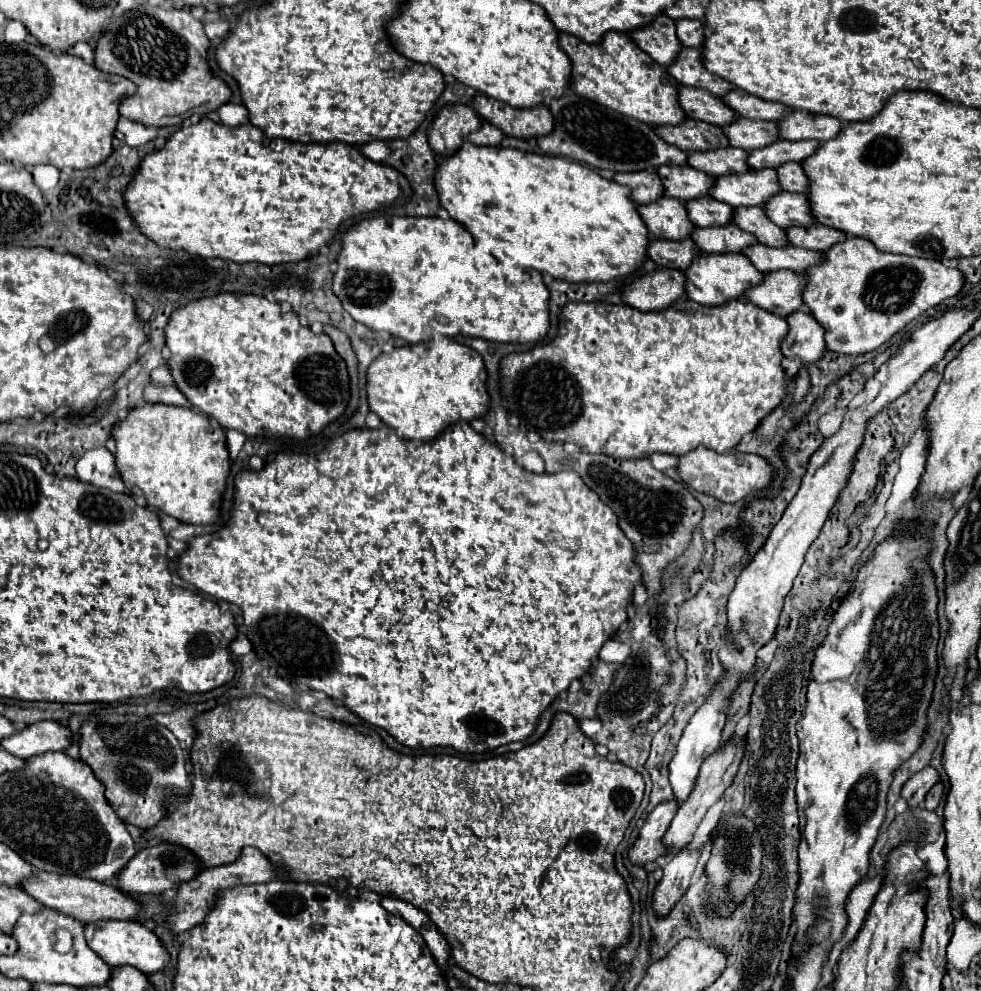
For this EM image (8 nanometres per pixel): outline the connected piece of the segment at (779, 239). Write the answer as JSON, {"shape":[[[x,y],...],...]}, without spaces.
{"shape":[[[735,209],[733,211],[733,223],[737,227],[741,227],[747,233],[753,233],[761,243],[769,245],[769,247],[785,247],[789,245],[789,239],[785,237],[785,229],[773,225],[773,221],[769,221],[765,209]]]}

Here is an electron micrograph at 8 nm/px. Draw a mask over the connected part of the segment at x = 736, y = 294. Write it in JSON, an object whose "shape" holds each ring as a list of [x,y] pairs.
{"shape":[[[721,253],[721,255],[703,255],[693,261],[693,265],[685,271],[687,275],[687,295],[689,299],[705,305],[705,307],[715,307],[715,305],[725,305],[733,299],[741,299],[745,291],[749,291],[753,285],[761,285],[763,273],[743,255],[743,253]]]}

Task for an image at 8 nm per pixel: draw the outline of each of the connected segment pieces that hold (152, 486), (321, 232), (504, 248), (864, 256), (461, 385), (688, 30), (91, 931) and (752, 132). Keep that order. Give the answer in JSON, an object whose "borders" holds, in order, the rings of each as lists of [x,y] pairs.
{"borders":[[[[143,405],[133,409],[121,425],[113,427],[113,439],[117,443],[115,459],[117,469],[121,473],[123,483],[129,491],[137,497],[145,497],[147,505],[157,507],[165,515],[171,515],[183,523],[191,525],[213,525],[221,517],[221,503],[223,493],[227,489],[227,477],[231,473],[231,459],[227,449],[225,431],[211,423],[205,413],[187,407],[173,407],[173,405]]],[[[205,117],[197,125],[181,127],[179,131],[173,133],[173,137],[169,137],[169,141],[165,143],[163,149],[149,153],[141,161],[141,169],[139,169],[137,177],[125,189],[123,197],[125,197],[125,203],[127,203],[133,219],[137,221],[139,231],[143,235],[147,235],[149,239],[153,239],[159,247],[185,249],[185,251],[201,255],[201,257],[221,257],[221,259],[231,259],[235,263],[257,261],[257,263],[265,263],[265,265],[277,265],[277,263],[297,263],[297,261],[311,257],[311,253],[321,251],[323,247],[327,247],[333,241],[333,237],[343,221],[377,211],[383,205],[393,205],[397,199],[403,197],[403,189],[409,189],[409,185],[405,183],[405,177],[401,177],[401,173],[397,173],[397,169],[393,169],[385,163],[375,163],[375,161],[367,159],[353,145],[341,142],[295,143],[295,141],[287,141],[287,139],[269,139],[269,137],[265,137],[265,133],[259,127],[255,127],[251,123],[241,125],[241,127],[227,127],[223,123],[215,123]]],[[[465,143],[453,157],[447,157],[443,163],[439,161],[435,183],[443,209],[447,209],[451,219],[469,229],[475,247],[491,253],[505,271],[546,273],[573,283],[605,283],[629,279],[647,259],[649,229],[637,211],[631,189],[571,159]]],[[[851,237],[825,251],[825,263],[805,273],[809,283],[803,299],[811,315],[827,329],[829,351],[869,353],[887,343],[909,321],[921,317],[927,309],[959,295],[965,287],[965,275],[955,267],[945,267],[937,259],[881,253],[867,239]]],[[[431,337],[417,345],[381,353],[367,371],[367,397],[371,411],[411,441],[433,441],[453,421],[481,419],[491,409],[483,357],[451,337]]],[[[679,19],[677,21],[677,37],[685,47],[703,49],[705,45],[705,25],[695,19]]],[[[95,921],[85,925],[85,939],[89,947],[111,967],[121,967],[121,965],[131,965],[145,975],[163,971],[171,963],[169,951],[163,947],[159,937],[141,925],[139,921]]],[[[741,117],[741,121],[737,119],[735,123],[725,125],[723,129],[733,147],[741,147],[747,151],[763,149],[765,145],[771,145],[773,141],[781,139],[779,123],[775,121],[751,121]]]]}

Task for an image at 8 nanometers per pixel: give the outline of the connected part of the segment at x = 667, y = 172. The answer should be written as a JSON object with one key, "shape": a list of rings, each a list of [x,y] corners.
{"shape":[[[663,165],[657,169],[657,173],[665,185],[665,195],[675,197],[683,203],[707,197],[715,181],[711,175],[701,173],[699,169],[693,169],[689,165],[681,165],[681,167]]]}

